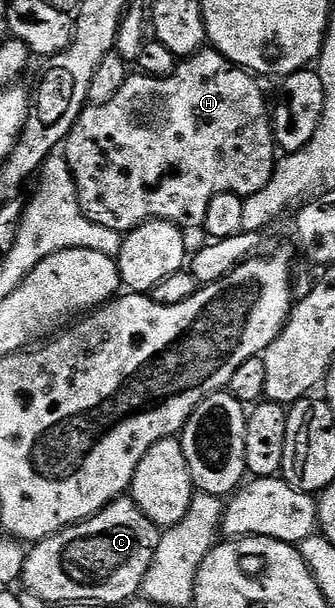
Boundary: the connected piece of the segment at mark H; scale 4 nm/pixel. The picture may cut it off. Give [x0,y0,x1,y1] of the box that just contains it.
[63,47,279,234]

